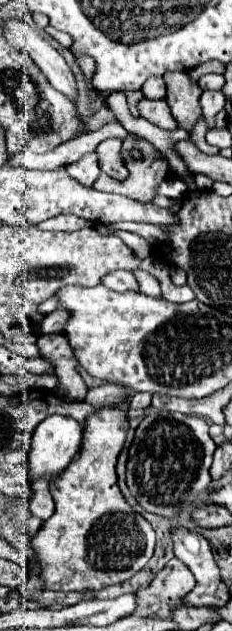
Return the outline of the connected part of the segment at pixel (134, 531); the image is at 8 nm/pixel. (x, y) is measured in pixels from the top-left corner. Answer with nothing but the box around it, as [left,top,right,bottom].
[29,407,155,591]

